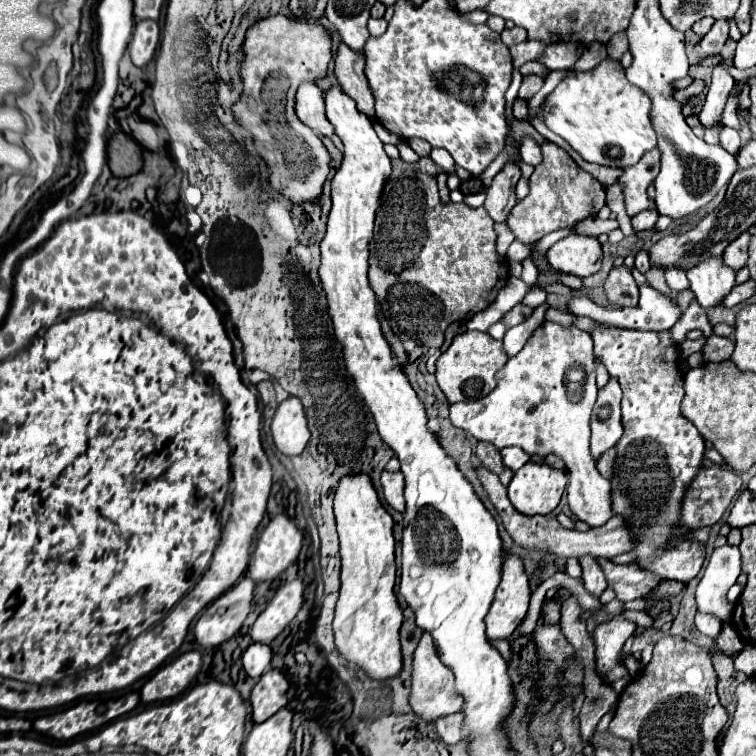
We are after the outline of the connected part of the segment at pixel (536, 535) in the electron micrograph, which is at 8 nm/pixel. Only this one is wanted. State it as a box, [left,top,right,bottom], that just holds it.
[476,467,632,559]

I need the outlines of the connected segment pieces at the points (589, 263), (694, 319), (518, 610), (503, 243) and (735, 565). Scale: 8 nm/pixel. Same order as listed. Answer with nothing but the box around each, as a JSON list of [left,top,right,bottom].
[[546,235,602,277],[670,299,712,345],[486,555,530,639],[494,221,516,255],[696,545,742,621]]

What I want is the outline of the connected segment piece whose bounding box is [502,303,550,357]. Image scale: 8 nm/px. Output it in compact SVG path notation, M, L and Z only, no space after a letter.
M548 303L536 307L536 309L532 311L532 315L530 315L522 325L516 325L516 327L512 327L512 329L506 331L502 343L504 343L504 351L508 353L508 357L514 357L514 355L524 347L524 343L526 343L528 337L534 333L534 329L544 321L544 315L546 315L548 309L550 309Z

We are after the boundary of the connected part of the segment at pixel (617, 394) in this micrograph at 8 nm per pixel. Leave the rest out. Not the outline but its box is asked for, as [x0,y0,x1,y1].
[590,379,622,459]

